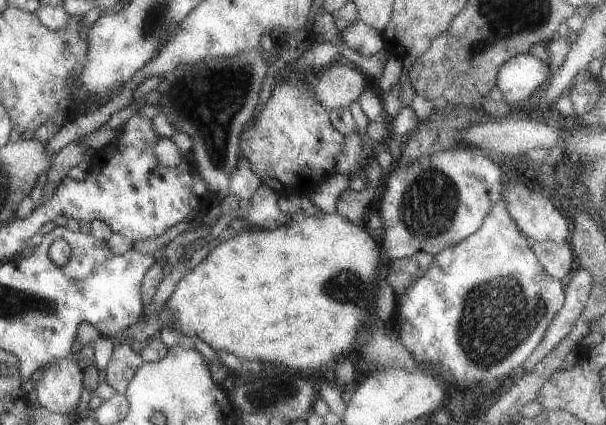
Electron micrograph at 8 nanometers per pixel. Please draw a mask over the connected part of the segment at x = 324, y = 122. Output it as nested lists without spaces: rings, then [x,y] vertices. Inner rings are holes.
[[[280,75],[260,112],[239,134],[240,154],[246,157],[260,184],[280,196],[306,196],[335,173],[336,154],[344,138],[330,122],[327,110],[314,98],[311,79],[287,80]]]

